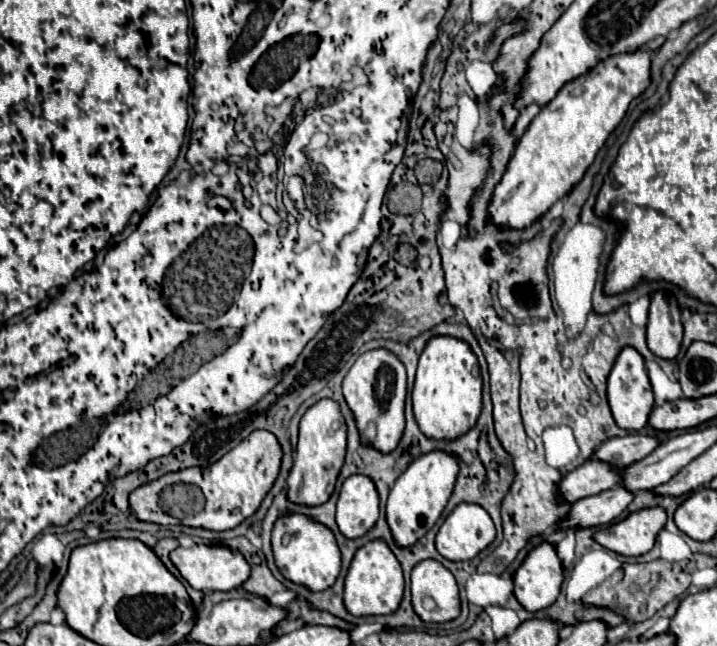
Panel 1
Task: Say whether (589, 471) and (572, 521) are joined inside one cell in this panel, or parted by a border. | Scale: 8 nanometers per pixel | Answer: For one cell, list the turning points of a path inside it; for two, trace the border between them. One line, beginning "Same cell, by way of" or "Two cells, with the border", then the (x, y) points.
Two cells, with the border (572, 503), (580, 501), (582, 498), (587, 498), (588, 496), (593, 496), (594, 494), (604, 492), (604, 490), (611, 490), (614, 486), (622, 484)

